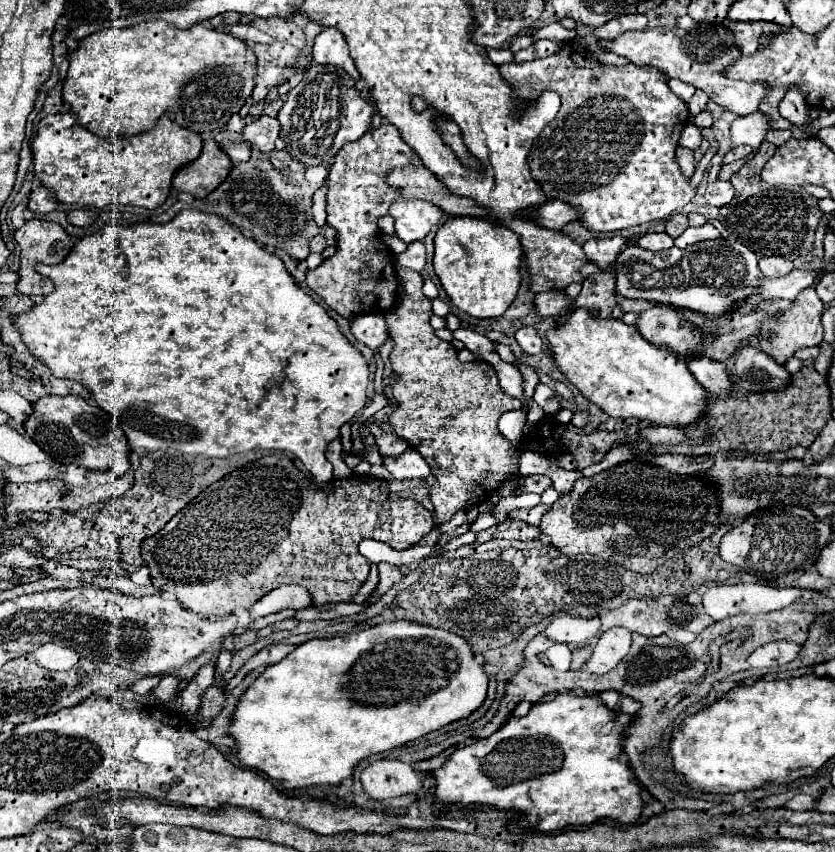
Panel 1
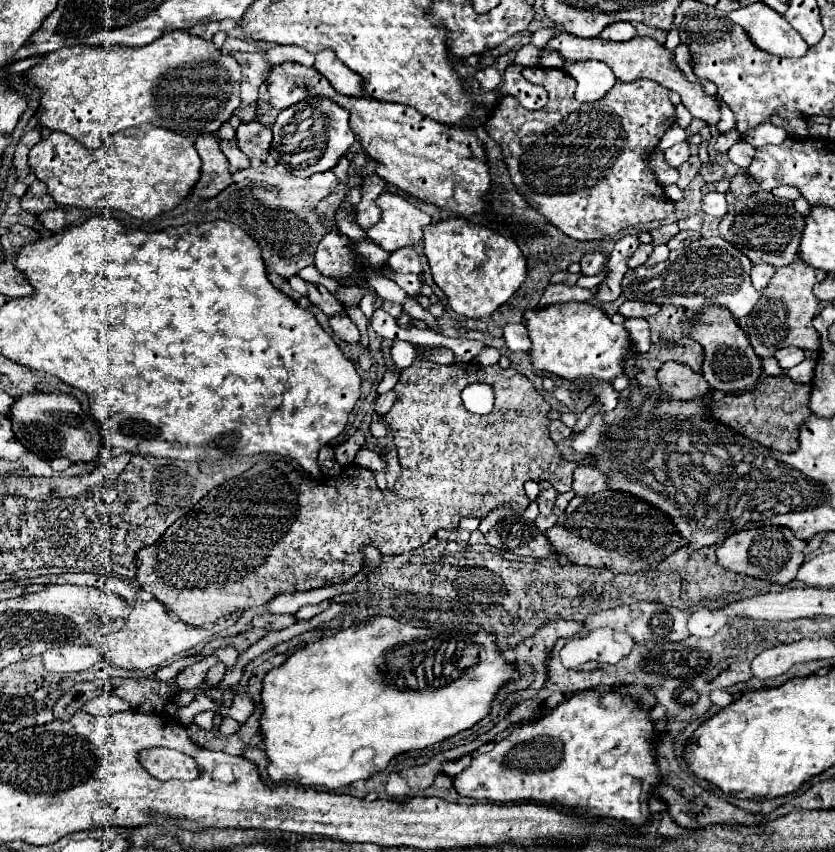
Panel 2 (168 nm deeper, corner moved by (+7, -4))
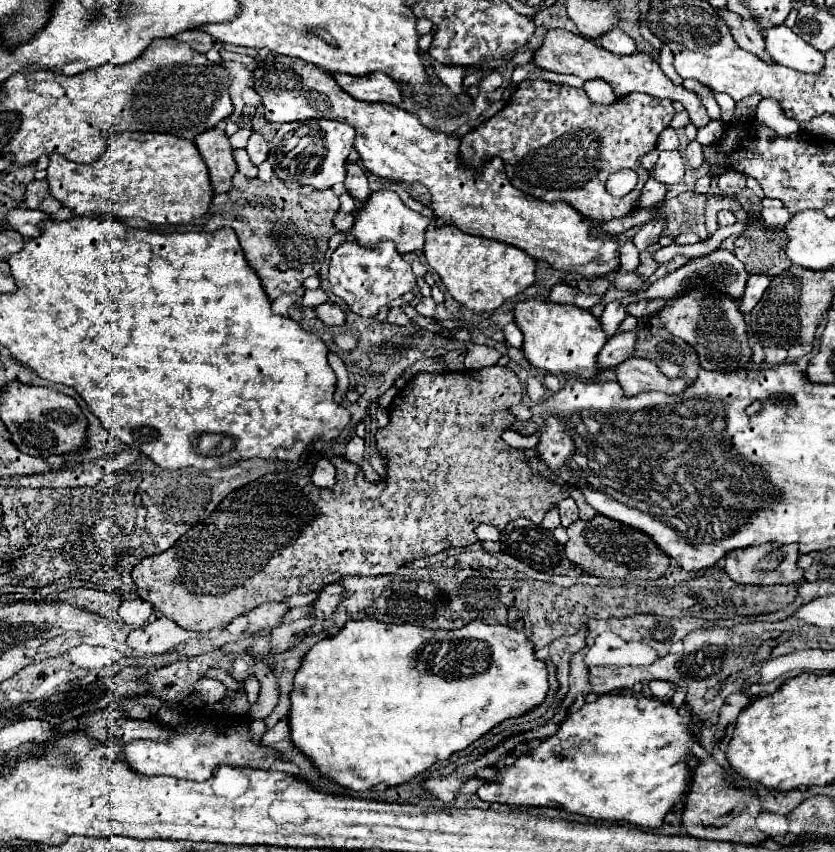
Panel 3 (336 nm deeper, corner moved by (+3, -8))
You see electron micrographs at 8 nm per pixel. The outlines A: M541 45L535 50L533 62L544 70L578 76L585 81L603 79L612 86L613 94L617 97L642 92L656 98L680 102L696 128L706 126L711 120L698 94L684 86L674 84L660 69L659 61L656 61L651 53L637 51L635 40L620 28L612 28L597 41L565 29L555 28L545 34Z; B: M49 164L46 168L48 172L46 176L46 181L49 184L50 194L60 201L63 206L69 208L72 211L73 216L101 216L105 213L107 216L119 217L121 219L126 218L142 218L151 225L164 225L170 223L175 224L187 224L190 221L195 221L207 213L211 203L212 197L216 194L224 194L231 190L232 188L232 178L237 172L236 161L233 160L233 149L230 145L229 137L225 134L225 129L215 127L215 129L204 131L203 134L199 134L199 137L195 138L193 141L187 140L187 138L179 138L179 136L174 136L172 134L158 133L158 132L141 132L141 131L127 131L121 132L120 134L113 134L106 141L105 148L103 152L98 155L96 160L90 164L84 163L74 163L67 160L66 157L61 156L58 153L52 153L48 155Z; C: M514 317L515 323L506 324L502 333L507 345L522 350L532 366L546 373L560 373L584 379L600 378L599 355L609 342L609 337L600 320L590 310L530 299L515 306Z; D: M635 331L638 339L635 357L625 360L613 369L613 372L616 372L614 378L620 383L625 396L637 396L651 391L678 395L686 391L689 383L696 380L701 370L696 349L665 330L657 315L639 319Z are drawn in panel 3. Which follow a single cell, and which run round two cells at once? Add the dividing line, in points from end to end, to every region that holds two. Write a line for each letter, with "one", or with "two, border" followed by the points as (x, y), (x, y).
A: two, border (598, 40), (601, 47), (616, 54), (629, 54), (637, 51)
B: two, border (194, 141), (195, 147), (207, 168), (210, 187), (214, 194)
C: two, border (515, 323), (522, 335), (522, 349)
D: two, border (635, 357), (638, 356), (651, 360), (668, 377), (681, 376), (689, 382)

